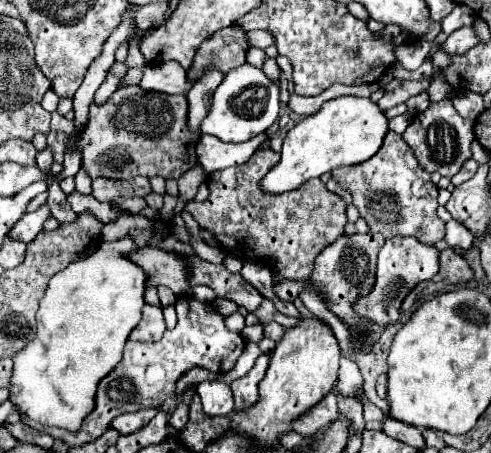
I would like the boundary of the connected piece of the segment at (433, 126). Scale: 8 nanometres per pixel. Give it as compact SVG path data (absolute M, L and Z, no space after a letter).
M443 99L437 103L429 103L423 113L413 117L411 125L403 133L403 139L415 151L415 157L425 171L437 171L441 175L453 177L471 157L471 141L475 139L473 121L465 121L463 117L459 117L459 113L453 109L451 99Z

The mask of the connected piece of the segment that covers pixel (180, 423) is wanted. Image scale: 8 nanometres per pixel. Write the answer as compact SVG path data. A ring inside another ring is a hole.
M181 399L179 403L177 403L177 409L173 411L173 415L171 415L171 419L169 419L169 423L171 423L171 427L175 427L175 429L183 429L185 427L185 423L187 423L187 415L189 415L189 405Z

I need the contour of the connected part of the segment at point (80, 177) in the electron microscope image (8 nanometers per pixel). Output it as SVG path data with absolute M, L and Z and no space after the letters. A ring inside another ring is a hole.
M83 169L75 175L75 189L83 195L91 195L91 179L87 177L87 173Z

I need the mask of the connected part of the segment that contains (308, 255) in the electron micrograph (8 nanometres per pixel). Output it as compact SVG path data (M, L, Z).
M257 149L243 165L227 167L207 175L211 195L207 201L187 201L189 211L199 227L213 231L219 245L235 257L271 261L275 263L281 279L307 283L313 273L315 257L341 237L347 225L345 201L329 193L321 179L307 181L295 191L283 195L267 195L259 189L259 181L279 161L279 153L273 149Z

